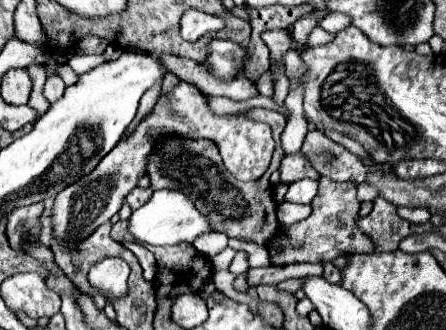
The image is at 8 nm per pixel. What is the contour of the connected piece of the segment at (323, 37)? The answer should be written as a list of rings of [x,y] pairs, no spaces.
[[[315,26],[313,32],[309,34],[309,44],[311,44],[311,46],[321,46],[321,44],[327,44],[327,42],[331,42],[331,40],[333,40],[333,34],[325,32],[325,30],[319,28],[319,26]]]

